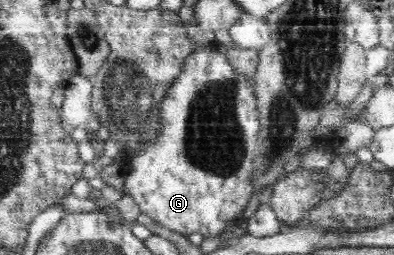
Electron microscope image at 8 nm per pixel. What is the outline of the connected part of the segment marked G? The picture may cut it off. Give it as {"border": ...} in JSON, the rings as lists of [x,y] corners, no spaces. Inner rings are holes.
{"border":[[[216,51],[193,52],[194,56],[190,56],[190,60],[185,60],[186,72],[181,72],[178,80],[174,79],[171,84],[170,96],[165,96],[162,102],[162,124],[166,124],[166,128],[162,128],[162,136],[156,136],[148,147],[142,147],[137,154],[130,158],[130,168],[128,173],[123,175],[124,186],[122,191],[130,194],[138,204],[141,212],[154,219],[154,222],[176,231],[180,235],[192,235],[198,232],[204,235],[204,238],[221,234],[226,226],[236,222],[238,214],[242,214],[246,208],[246,204],[250,202],[254,187],[250,184],[250,172],[254,168],[254,158],[258,156],[259,146],[259,120],[258,112],[255,108],[255,90],[252,78],[246,78],[242,74],[234,71],[234,67],[230,66],[230,59],[226,58],[222,53]]]}

